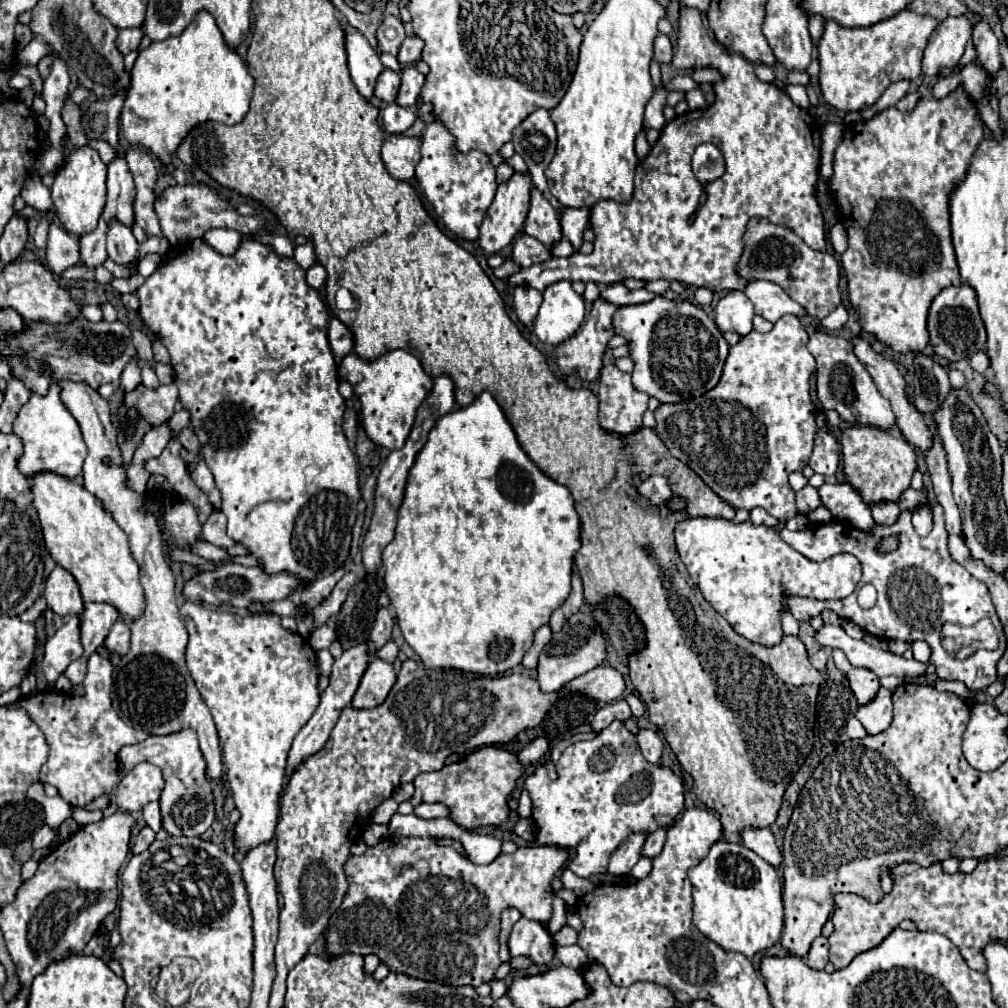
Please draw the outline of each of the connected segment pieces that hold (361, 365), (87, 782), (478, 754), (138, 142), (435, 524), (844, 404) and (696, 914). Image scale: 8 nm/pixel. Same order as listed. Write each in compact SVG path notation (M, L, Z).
M391 350L377 360L363 360L357 354L349 354L339 364L339 378L353 386L363 404L363 424L369 438L389 450L397 450L405 444L415 412L421 402L433 390L433 378L427 376L415 356L405 350Z
M95 652L87 664L87 676L83 682L85 696L73 698L59 692L37 692L33 696L17 700L17 706L25 708L31 720L41 728L49 744L49 758L41 768L41 782L47 782L59 790L59 796L73 804L83 806L95 796L109 794L119 782L117 754L125 744L143 742L149 734L127 726L111 708L111 684L113 664L109 658Z
M485 746L471 752L465 760L457 764L443 766L437 772L419 774L413 780L415 794L411 798L411 804L419 806L421 802L443 802L451 808L449 818L463 828L477 828L485 824L499 826L509 818L507 796L515 788L521 772L523 766L517 762L515 754L497 746Z
M199 10L193 22L179 34L145 48L133 70L131 88L121 110L123 136L133 146L143 146L163 164L171 162L185 134L207 120L237 124L249 110L253 78L237 50L229 48L215 18Z
M481 392L469 406L457 408L441 416L429 432L427 444L415 458L415 464L409 470L403 502L397 512L395 538L383 550L383 568L385 568L385 592L395 606L397 622L407 644L419 654L425 668L455 668L475 674L503 674L521 664L523 654L533 644L533 634L539 626L549 622L553 610L565 602L571 592L571 568L573 554L579 548L579 516L573 508L571 492L547 478L521 450L511 424L507 422L503 410L489 392Z
M815 332L811 334L807 346L817 360L817 396L825 410L835 410L839 418L847 424L875 426L887 432L895 428L895 414L891 410L891 404L879 394L873 378L853 354L851 342L839 336Z
M719 840L707 858L689 870L689 880L693 884L693 924L723 950L753 958L779 942L785 926L781 880L777 870L755 852Z

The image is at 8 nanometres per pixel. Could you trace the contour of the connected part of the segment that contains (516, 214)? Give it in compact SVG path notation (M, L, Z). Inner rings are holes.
M515 172L509 182L501 184L497 188L495 200L485 214L485 220L481 224L481 234L479 234L479 246L487 254L501 252L505 246L509 246L515 240L515 234L519 234L519 230L523 230L523 222L529 212L529 188L531 188L531 178L527 174L519 174L519 172Z

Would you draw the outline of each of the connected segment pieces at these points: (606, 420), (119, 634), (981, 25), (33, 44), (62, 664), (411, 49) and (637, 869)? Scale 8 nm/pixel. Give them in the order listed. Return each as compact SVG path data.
M615 364L603 366L597 396L599 396L599 424L603 430L619 434L619 436L631 436L631 434L635 434L635 430L643 428L643 414L647 410L649 396L635 390L635 386L631 382L631 374L621 372Z
M117 620L109 632L109 636L105 638L105 648L117 652L117 654L127 654L131 646L131 626L125 620Z
M979 20L973 28L973 44L977 48L977 60L989 70L989 74L997 72L1001 68L1001 56L999 56L999 40L993 34L987 20Z
M31 40L23 50L17 54L17 59L21 65L36 66L37 63L51 48L39 40Z
M71 616L53 638L45 644L45 658L43 658L43 674L49 682L49 688L55 688L59 676L67 670L67 666L81 658L83 646L79 638L79 616Z
M417 36L405 38L405 42L401 44L401 50L397 54L399 64L403 64L403 66L415 64L421 58L421 50L423 50L423 40L421 38L417 38Z
M641 858L641 860L633 866L631 874L633 874L635 878L645 878L645 876L651 872L651 864L653 864L651 858Z

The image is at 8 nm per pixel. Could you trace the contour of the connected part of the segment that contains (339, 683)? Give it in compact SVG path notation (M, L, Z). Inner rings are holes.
M359 644L357 648L349 648L341 654L339 660L335 660L333 672L329 676L329 686L321 694L321 704L317 706L317 712L311 716L311 720L301 728L301 732L293 740L293 746L291 746L291 752L289 752L289 758L287 758L287 770L285 770L287 778L295 772L295 766L303 764L303 758L311 758L311 754L317 754L327 744L331 730L335 728L335 722L339 720L341 710L351 704L351 698L357 692L359 682L361 682L365 670L367 670L369 662L371 662L371 654L367 650L367 644Z

